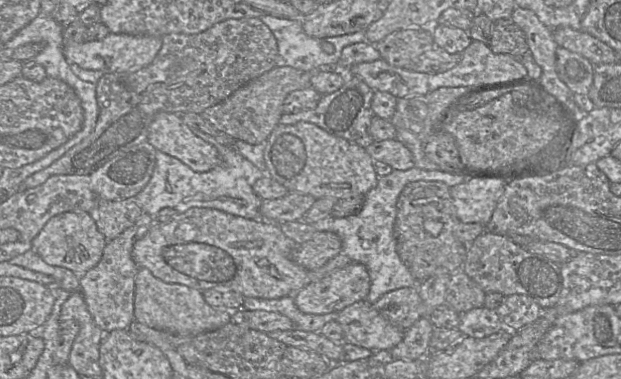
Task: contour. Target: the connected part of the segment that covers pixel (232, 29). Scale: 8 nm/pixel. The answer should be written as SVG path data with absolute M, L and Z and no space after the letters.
M258 17L224 20L222 22L214 24L209 29L198 34L170 33L164 35L162 37L161 49L159 50L158 54L156 55L152 63L149 64L148 66L143 67L134 72L104 73L100 77L99 81L96 84L96 99L99 107L99 116L94 131L88 137L86 137L81 143L71 148L61 158L56 160L50 166L29 176L23 183L21 183L18 192L40 186L53 175L89 175L94 173L96 170L98 170L100 167L102 167L105 163L113 159L118 154L128 150L132 146L147 141L150 123L157 113L168 112L168 113L182 114L186 112L192 112L201 114L205 109L225 100L234 91L244 86L251 80L261 76L262 74L276 67L276 56L277 56L276 39L272 34L272 32L270 31L270 29Z

